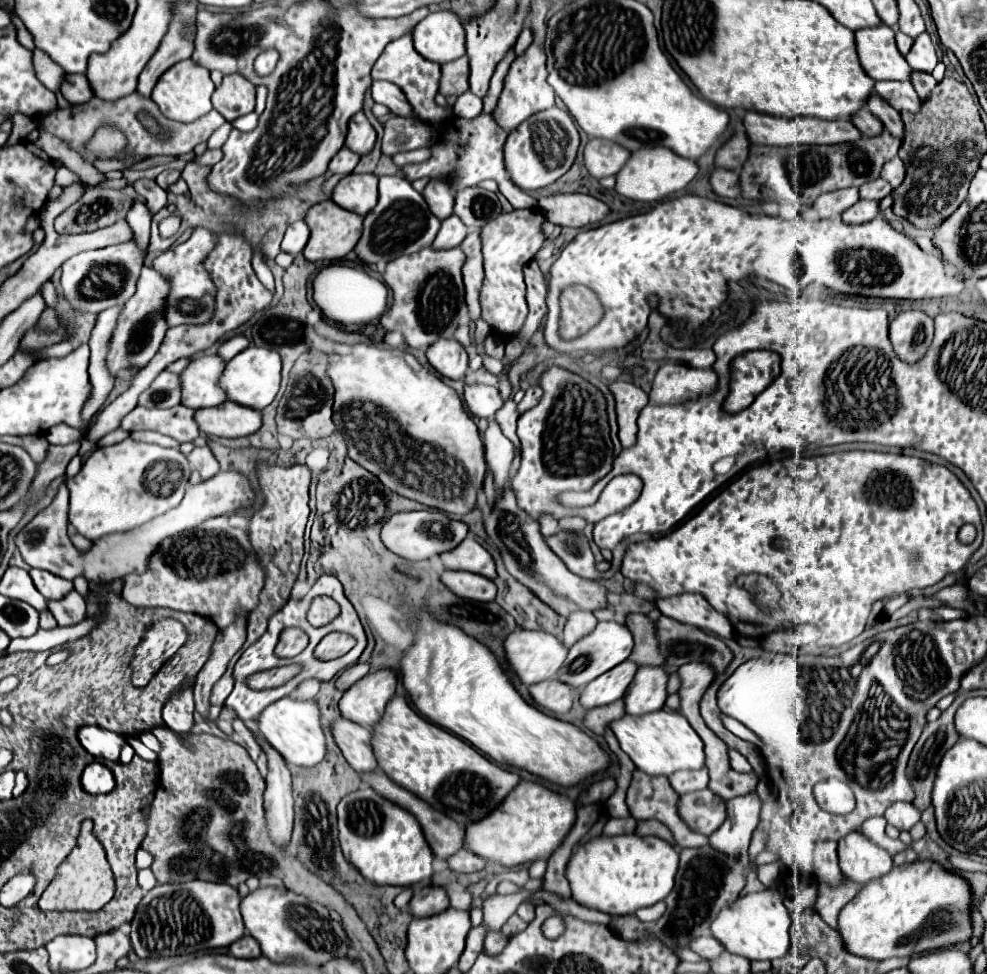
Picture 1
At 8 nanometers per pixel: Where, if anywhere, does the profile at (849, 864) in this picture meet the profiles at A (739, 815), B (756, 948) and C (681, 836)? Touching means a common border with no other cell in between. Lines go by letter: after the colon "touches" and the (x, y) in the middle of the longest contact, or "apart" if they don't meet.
A: apart
B: apart
C: apart

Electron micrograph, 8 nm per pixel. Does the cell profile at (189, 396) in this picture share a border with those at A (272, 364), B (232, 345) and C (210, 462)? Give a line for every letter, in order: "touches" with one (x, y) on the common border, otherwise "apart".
A: touches (220, 384)
B: touches (222, 358)
C: apart

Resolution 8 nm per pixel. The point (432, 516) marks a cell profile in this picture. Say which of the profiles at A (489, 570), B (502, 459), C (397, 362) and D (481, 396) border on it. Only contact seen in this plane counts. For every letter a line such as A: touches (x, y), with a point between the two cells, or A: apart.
A: touches (454, 547)
B: apart
C: touches (439, 509)
D: apart

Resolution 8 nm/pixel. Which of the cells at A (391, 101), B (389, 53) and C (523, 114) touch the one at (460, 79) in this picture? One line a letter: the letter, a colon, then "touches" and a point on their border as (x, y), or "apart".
A: apart
B: touches (439, 78)
C: apart

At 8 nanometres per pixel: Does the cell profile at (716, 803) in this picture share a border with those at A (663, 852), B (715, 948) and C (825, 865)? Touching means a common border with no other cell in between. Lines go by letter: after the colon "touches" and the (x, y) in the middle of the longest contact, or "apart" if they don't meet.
A: apart
B: apart
C: apart

